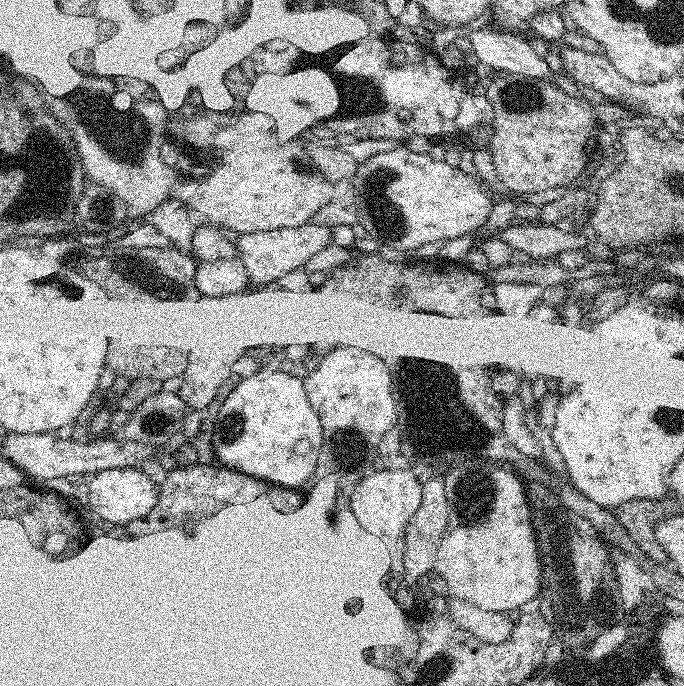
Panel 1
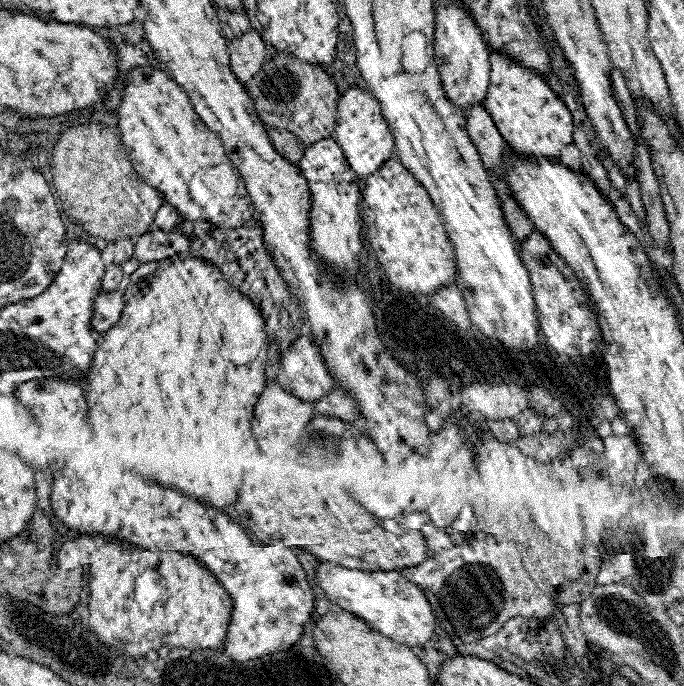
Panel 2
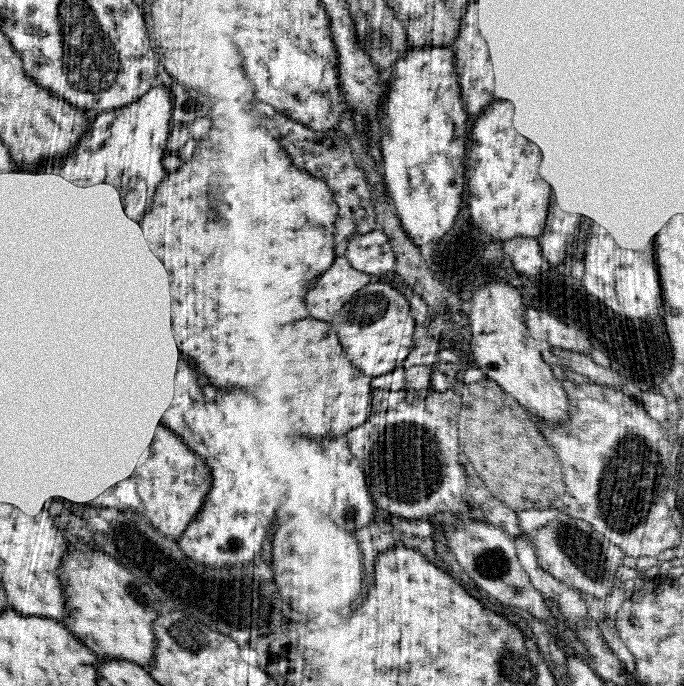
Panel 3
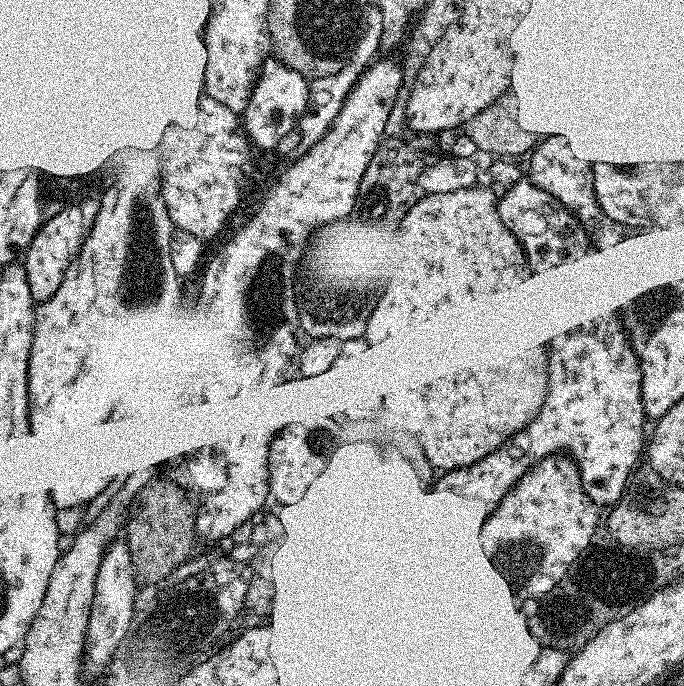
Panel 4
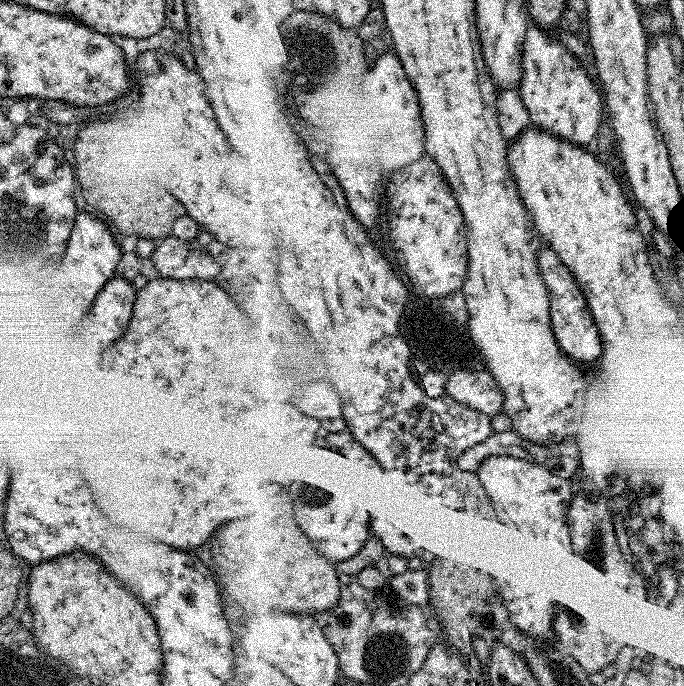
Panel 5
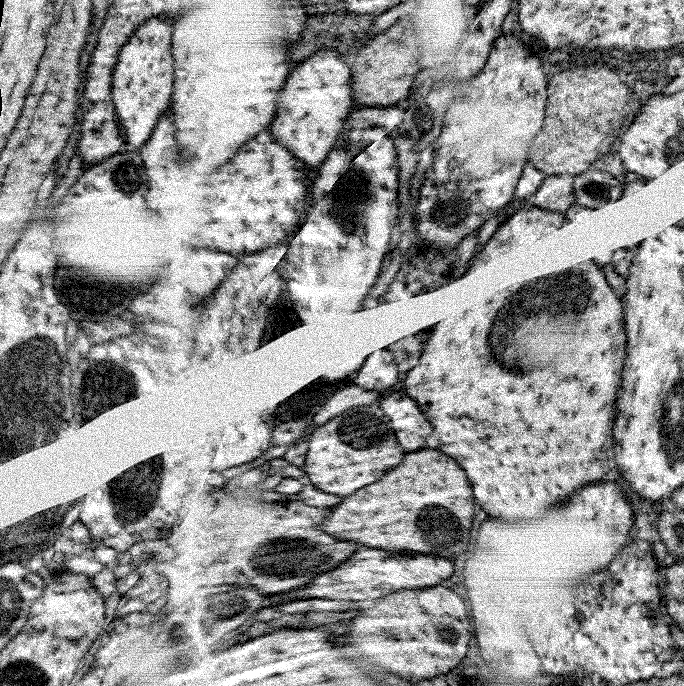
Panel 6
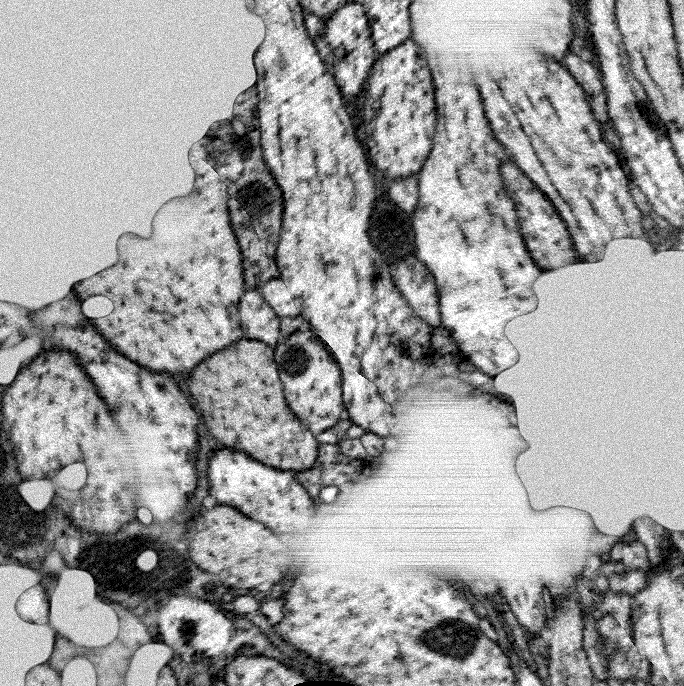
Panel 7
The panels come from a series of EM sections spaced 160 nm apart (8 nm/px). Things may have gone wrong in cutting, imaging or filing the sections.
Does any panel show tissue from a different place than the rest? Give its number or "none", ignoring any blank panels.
1

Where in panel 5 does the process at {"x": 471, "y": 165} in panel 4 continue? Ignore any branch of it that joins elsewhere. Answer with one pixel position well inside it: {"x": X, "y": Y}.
{"x": 178, "y": 259}

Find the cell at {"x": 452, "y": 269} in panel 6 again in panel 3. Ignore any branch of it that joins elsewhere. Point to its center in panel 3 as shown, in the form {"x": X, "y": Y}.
{"x": 326, "y": 152}

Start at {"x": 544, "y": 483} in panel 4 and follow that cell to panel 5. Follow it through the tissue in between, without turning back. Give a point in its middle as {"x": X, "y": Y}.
{"x": 86, "y": 613}

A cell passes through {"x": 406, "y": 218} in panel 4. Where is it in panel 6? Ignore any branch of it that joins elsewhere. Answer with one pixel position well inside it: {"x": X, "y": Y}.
{"x": 518, "y": 378}

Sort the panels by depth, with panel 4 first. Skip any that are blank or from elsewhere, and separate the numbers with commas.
4, 7, 5, 2, 3, 6

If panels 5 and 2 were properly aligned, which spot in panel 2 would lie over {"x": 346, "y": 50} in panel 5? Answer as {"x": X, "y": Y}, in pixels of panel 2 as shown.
{"x": 319, "y": 69}

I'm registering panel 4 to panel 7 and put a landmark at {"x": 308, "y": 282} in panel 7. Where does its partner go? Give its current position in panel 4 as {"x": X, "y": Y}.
{"x": 273, "y": 357}

